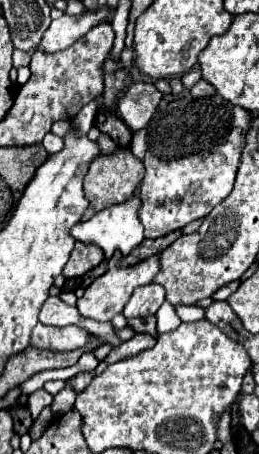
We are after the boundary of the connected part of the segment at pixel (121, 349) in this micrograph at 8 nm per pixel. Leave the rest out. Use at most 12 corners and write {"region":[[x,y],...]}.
{"region":[[135,333],[99,363],[96,375],[111,363],[155,345],[155,337]]}

